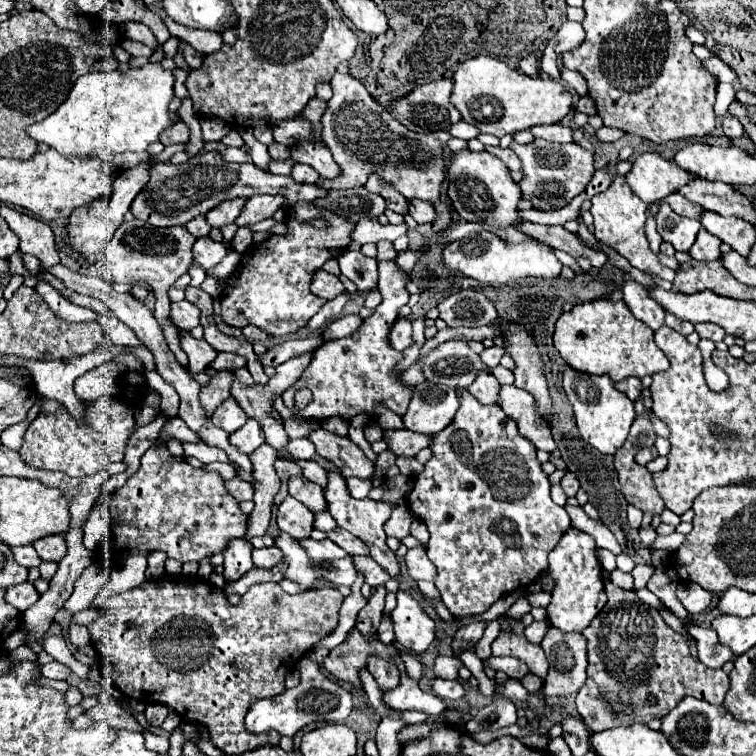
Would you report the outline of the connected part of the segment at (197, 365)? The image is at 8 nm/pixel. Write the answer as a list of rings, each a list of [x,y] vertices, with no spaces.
[[[181,332],[181,348],[187,352],[189,356],[189,372],[197,374],[201,370],[205,370],[205,366],[209,366],[215,360],[215,348],[207,346],[205,340],[195,340],[189,332]]]

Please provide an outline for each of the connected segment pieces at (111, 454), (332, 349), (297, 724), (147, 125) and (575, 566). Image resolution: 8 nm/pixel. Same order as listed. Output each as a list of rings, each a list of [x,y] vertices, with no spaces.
[[[101,396],[95,402],[83,402],[83,412],[85,412],[83,422],[75,420],[67,410],[59,410],[59,414],[39,414],[25,430],[23,446],[19,450],[23,462],[31,468],[57,470],[57,472],[65,472],[69,476],[87,476],[87,474],[107,468],[113,462],[121,462],[125,456],[125,446],[137,428],[135,416],[133,416],[133,412],[135,412],[133,404],[129,404],[117,396]]]
[[[395,260],[379,262],[379,292],[383,296],[383,302],[375,308],[375,312],[363,320],[363,324],[347,338],[327,340],[323,342],[311,358],[311,364],[301,374],[299,382],[295,382],[291,388],[283,392],[283,400],[287,408],[293,408],[293,394],[299,388],[309,388],[313,392],[313,400],[295,414],[297,420],[327,420],[333,416],[339,416],[343,420],[351,420],[357,414],[367,414],[373,418],[375,406],[383,404],[385,408],[393,410],[395,414],[403,416],[407,412],[413,386],[407,386],[401,382],[401,372],[397,370],[399,360],[403,360],[403,352],[397,352],[389,344],[389,332],[391,326],[397,320],[399,308],[407,304],[409,292],[405,290],[405,284],[409,282],[407,274],[403,274]]]
[[[303,658],[299,686],[285,690],[281,696],[257,700],[245,716],[245,726],[253,734],[277,730],[281,736],[293,736],[297,730],[301,730],[303,726],[307,726],[311,722],[323,722],[323,720],[325,722],[343,722],[351,714],[351,710],[353,710],[351,692],[345,690],[343,686],[339,686],[337,682],[329,680],[321,672],[317,662],[313,662],[311,658]]]
[[[143,64],[127,72],[91,72],[77,78],[67,100],[45,120],[27,128],[29,136],[41,146],[55,148],[67,158],[95,156],[97,150],[145,152],[149,144],[159,142],[159,134],[173,126],[169,102],[173,100],[175,76],[157,64]]]
[[[569,526],[549,556],[549,572],[557,580],[557,586],[553,590],[551,604],[547,606],[547,618],[551,626],[563,632],[583,632],[607,604],[603,590],[603,570],[599,566],[595,550],[595,540],[589,534]]]

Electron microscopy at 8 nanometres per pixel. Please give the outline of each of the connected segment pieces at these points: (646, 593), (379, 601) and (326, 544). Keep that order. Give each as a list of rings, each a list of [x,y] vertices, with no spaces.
[[[647,587],[635,590],[635,592],[642,602],[649,604],[649,606],[653,608],[659,608],[663,605],[663,603],[652,592],[650,592]]]
[[[379,586],[379,588],[375,590],[375,594],[369,598],[367,606],[361,608],[361,612],[359,612],[359,616],[357,616],[355,628],[357,628],[363,636],[367,636],[367,640],[369,640],[369,638],[377,638],[377,626],[379,626],[379,622],[381,622],[381,618],[383,618],[385,594],[387,594],[385,588]]]
[[[305,538],[301,542],[301,546],[307,550],[307,554],[315,560],[335,560],[335,558],[345,558],[347,552],[343,548],[339,548],[335,542],[331,540],[313,540],[313,538]]]

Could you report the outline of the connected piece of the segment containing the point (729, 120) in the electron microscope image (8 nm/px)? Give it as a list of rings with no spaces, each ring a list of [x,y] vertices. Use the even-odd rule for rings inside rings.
[[[725,116],[723,118],[723,132],[727,138],[739,138],[739,136],[743,136],[745,130],[735,116]]]

